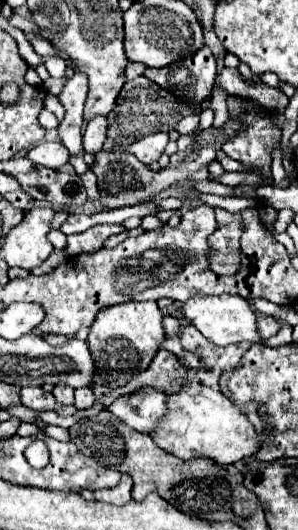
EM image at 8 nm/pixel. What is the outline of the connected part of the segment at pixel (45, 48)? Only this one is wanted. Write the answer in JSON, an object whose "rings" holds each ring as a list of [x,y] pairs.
{"rings":[[[26,34],[26,38],[30,40],[30,44],[32,44],[32,48],[34,48],[34,52],[36,54],[40,54],[40,56],[46,56],[46,54],[50,54],[50,56],[62,56],[62,58],[66,58],[66,54],[60,54],[60,52],[56,52],[46,40],[40,40],[40,38],[36,38],[34,34]]]}

